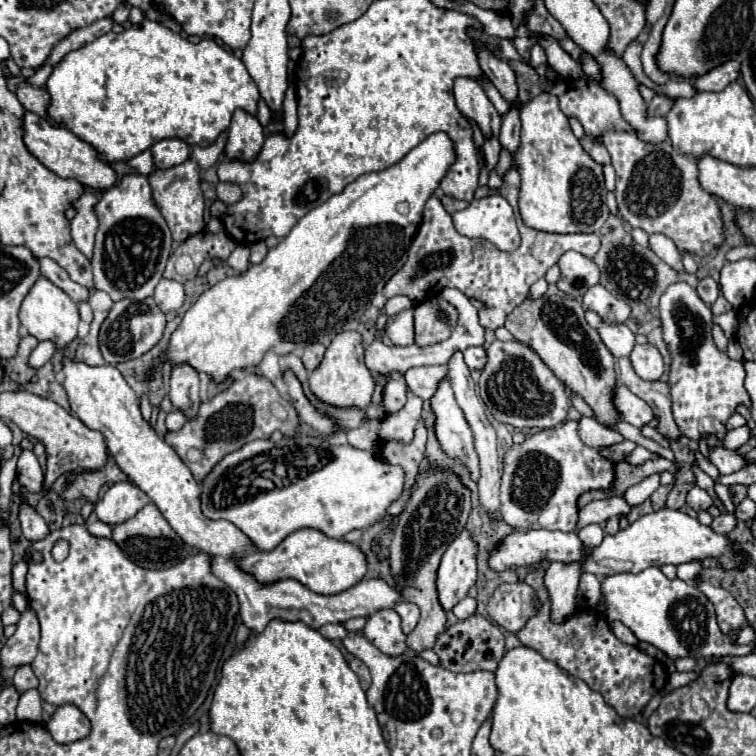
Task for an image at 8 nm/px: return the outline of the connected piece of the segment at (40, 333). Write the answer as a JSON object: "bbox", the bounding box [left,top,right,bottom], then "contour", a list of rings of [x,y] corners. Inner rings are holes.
{"bbox":[19,277,79,349],"contour":[[[41,277],[33,285],[29,295],[23,299],[23,305],[19,309],[19,321],[27,329],[27,333],[33,335],[37,341],[51,341],[51,343],[55,343],[57,349],[65,349],[77,337],[79,311],[67,293],[63,293],[59,287],[55,287],[49,279]]]}

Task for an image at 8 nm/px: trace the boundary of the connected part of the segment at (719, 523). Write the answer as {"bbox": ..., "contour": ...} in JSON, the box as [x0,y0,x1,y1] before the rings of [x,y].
{"bbox":[711,513,737,535],"contour":[[[723,513],[721,517],[715,517],[715,519],[713,519],[713,523],[711,523],[711,529],[713,529],[713,531],[717,531],[717,533],[723,533],[723,535],[729,535],[729,533],[733,531],[735,523],[737,523],[735,515]]]}

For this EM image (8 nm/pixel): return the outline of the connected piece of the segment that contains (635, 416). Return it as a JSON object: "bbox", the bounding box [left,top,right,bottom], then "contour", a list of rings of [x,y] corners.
{"bbox":[613,383,653,427],"contour":[[[623,383],[615,385],[613,403],[615,403],[615,409],[619,411],[619,415],[635,427],[643,427],[653,419],[651,407],[643,399],[639,399],[635,393],[631,393],[627,387],[623,387]]]}

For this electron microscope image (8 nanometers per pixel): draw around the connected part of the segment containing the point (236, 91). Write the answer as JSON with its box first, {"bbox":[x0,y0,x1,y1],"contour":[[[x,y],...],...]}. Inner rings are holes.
{"bbox":[45,21,261,163],"contour":[[[141,21],[121,33],[109,31],[83,49],[67,53],[53,69],[45,89],[51,95],[47,109],[49,117],[75,133],[79,139],[93,145],[99,157],[107,163],[131,159],[159,139],[183,139],[189,145],[209,147],[215,139],[227,131],[231,117],[237,109],[257,115],[257,103],[261,99],[257,85],[247,73],[243,61],[217,45],[213,39],[191,43],[179,33],[157,21]]]}

